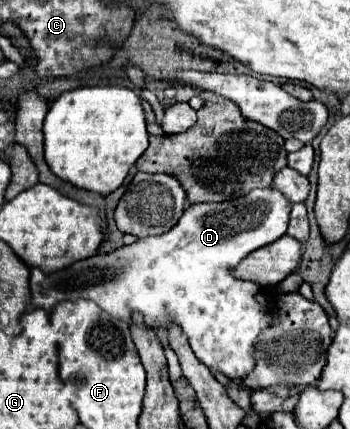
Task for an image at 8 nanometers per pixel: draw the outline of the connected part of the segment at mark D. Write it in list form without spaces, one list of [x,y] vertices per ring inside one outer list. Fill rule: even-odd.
[[[258,188],[244,198],[220,202],[220,204],[194,204],[190,206],[180,222],[162,236],[140,238],[130,246],[122,246],[110,254],[96,254],[92,258],[80,260],[66,270],[44,274],[38,268],[30,272],[32,306],[50,310],[60,300],[86,298],[104,308],[110,316],[130,322],[132,312],[138,310],[144,316],[146,326],[166,328],[172,322],[182,328],[188,336],[190,346],[198,360],[202,360],[212,372],[220,370],[232,380],[240,380],[254,368],[254,344],[258,334],[276,320],[274,310],[266,310],[270,304],[256,302],[260,286],[254,282],[242,282],[232,276],[232,268],[246,258],[250,252],[278,240],[286,234],[292,202],[276,188]]]

